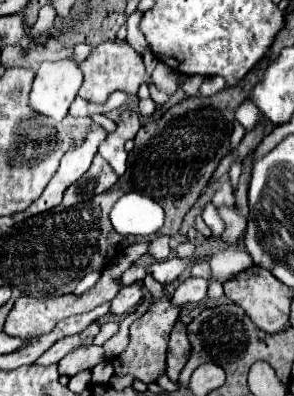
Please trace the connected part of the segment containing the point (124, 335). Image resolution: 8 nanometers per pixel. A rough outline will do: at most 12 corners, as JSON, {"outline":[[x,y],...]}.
{"outline":[[143,285],[143,304],[121,321],[121,329],[103,345],[106,359],[122,353],[129,327],[148,309],[150,294]]}

